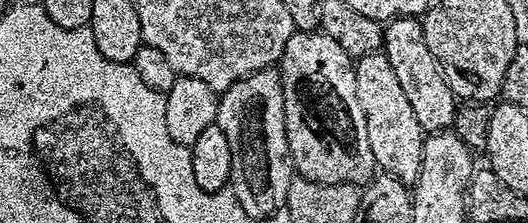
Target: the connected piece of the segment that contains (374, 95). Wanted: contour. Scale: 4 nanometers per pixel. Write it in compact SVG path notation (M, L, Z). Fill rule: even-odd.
M383 51L367 53L355 62L355 67L358 103L362 103L362 115L366 115L366 139L370 139L370 151L374 151L377 166L387 176L397 177L404 185L415 186L422 167L426 134L422 123L418 123L409 101L406 100L406 94L402 91L402 83L398 83L397 77L394 76L394 67L390 67L390 59Z

